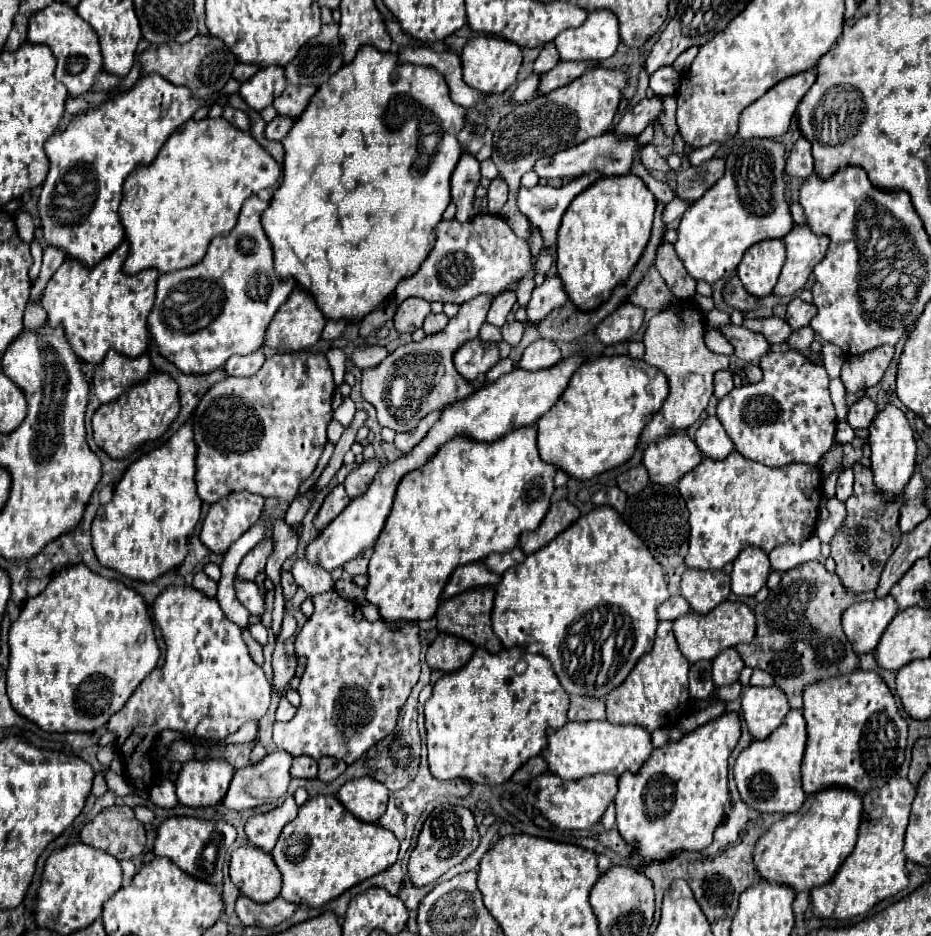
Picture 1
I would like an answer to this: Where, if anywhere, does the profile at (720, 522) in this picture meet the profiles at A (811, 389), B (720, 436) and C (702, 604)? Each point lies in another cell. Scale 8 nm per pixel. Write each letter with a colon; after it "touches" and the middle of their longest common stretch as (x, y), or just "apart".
A: touches (773, 467)
B: touches (719, 459)
C: touches (704, 569)

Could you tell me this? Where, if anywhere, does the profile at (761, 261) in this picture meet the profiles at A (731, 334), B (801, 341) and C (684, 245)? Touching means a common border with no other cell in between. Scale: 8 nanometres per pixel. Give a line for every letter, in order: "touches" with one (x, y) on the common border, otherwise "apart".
A: apart
B: apart
C: touches (753, 245)

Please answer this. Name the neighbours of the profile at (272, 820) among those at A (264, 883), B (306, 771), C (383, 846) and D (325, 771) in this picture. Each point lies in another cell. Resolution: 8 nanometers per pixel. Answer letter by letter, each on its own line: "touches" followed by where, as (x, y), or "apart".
A: touches (259, 847)
B: apart
C: touches (284, 827)
D: apart

